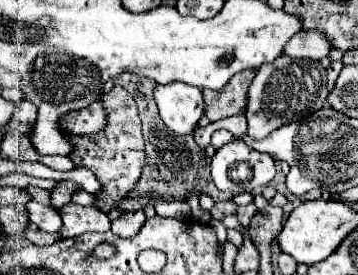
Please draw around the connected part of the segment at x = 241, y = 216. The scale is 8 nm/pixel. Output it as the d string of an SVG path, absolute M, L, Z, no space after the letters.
M247 204L247 206L239 206L237 210L237 218L245 228L249 226L249 220L251 220L251 216L257 212L257 208L255 208L255 204Z

